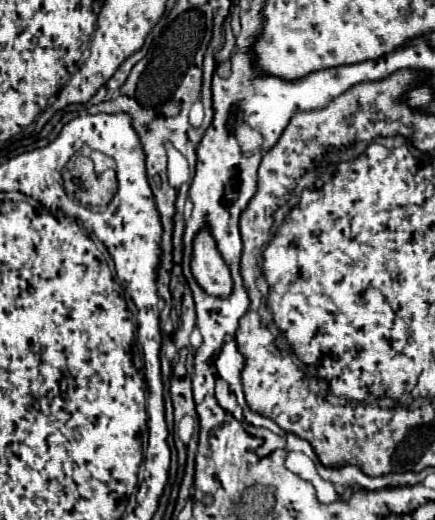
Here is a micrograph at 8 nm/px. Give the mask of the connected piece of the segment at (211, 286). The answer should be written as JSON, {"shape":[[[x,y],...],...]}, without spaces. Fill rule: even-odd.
{"shape":[[[200,233],[196,237],[194,253],[192,253],[192,273],[198,285],[214,297],[228,297],[232,293],[232,277],[228,265],[220,253],[216,253],[216,245],[212,245],[212,237],[208,233]]]}

